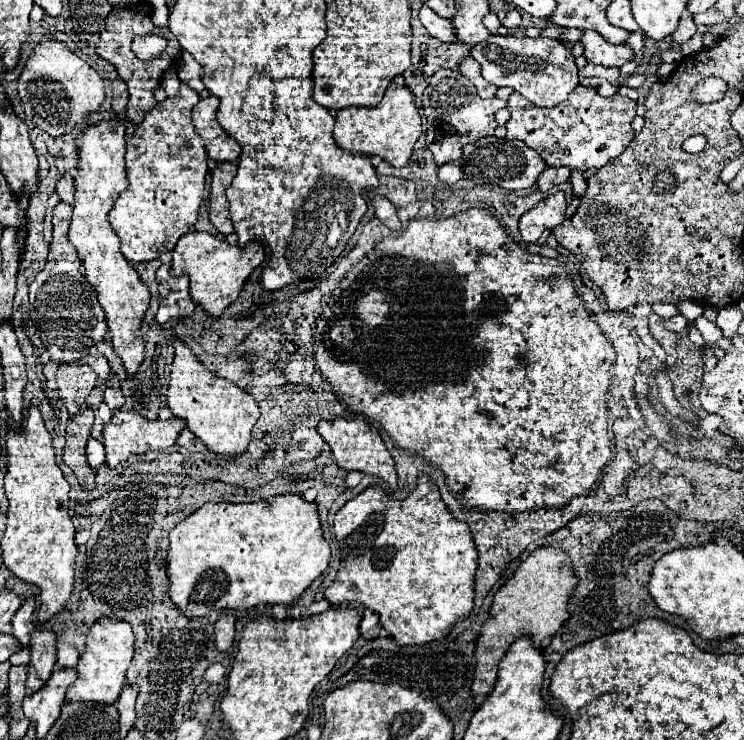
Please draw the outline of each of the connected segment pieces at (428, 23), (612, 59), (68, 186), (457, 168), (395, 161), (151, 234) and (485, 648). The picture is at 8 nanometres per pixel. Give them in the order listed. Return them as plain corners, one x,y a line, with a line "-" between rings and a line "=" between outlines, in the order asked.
424,4
422,10
420,10
420,22
422,22
424,28
426,28
434,38
438,38
440,42
448,42
448,44
458,42
458,40
456,40
456,34
454,34
452,22
446,20
446,18
440,18
438,14
434,14
426,4
=
586,30
584,38
580,40
584,44
584,56
588,58
590,64
600,64
600,66
610,66
610,68
620,68
626,62
634,60
634,52
626,44
610,44
602,36
598,36
594,30
=
64,174
62,180
58,180
56,184
56,192
60,194
60,198
66,202
66,204
74,204
74,178
70,174
=
450,162
450,164
442,164
440,170
438,170
438,178
442,182
448,182
448,184
454,184
458,182
460,178
464,178
464,172
462,172
462,166
458,162
=
396,82
388,86
382,102
374,108
366,108
366,106
342,108
336,114
336,126
334,126
334,140
342,150
354,154
366,154
366,156
376,154
382,160
390,162
392,166
406,166
420,134
422,134
422,126
420,126
418,108
414,104
414,94
412,90
408,90
408,86
398,86
=
180,84
174,98
166,98
146,112
126,144
126,178
130,186
114,202
108,222
120,238
124,258
132,264
172,252
180,236
194,230
208,174
204,142
190,118
198,100
192,88
=
540,546
516,568
514,576
496,592
494,604
490,608
490,618
484,622
482,634
476,644
476,664
482,664
482,678
476,678
472,684
474,696
492,692
498,674
498,662
504,658
510,644
518,636
530,634
534,638
534,644
540,646
562,628
562,624
570,616
568,600
576,584
578,578
572,570
570,556
562,548

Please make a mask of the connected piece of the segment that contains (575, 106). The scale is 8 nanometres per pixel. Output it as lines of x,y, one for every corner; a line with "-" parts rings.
576,86
568,100
554,108
538,108
518,92
510,94
508,110
512,114
506,124
508,140
522,140
536,150
548,166
568,166
570,170
602,168
632,142
632,120
636,116
636,102
620,94
604,98
594,88

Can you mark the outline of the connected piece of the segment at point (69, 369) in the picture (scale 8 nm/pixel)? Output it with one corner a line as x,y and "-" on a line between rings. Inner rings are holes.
62,362
56,372
58,392
70,414
76,414
96,384
96,374
82,362

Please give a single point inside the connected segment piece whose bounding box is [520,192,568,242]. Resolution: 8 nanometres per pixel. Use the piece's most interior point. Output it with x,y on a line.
551,211

